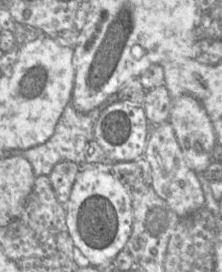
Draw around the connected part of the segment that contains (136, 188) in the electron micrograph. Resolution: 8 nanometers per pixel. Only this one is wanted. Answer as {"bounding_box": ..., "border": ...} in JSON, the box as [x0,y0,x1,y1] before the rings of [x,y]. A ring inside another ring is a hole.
{"bounding_box":[111,156,151,201],"border":[[[144,156],[135,161],[115,162],[111,169],[132,201],[140,199],[151,186],[150,168]]]}

